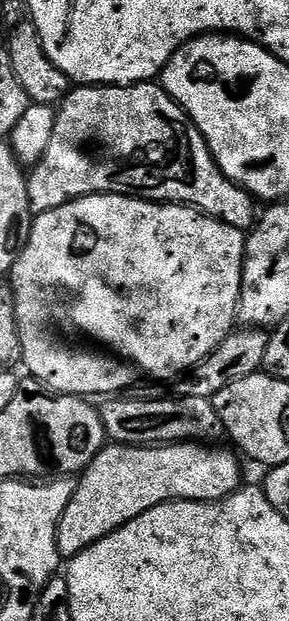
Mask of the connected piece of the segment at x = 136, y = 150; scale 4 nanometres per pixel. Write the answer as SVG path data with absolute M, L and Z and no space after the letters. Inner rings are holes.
M159 83L72 88L58 106L53 139L49 139L45 155L30 170L27 186L31 212L35 215L53 211L78 197L120 193L126 197L142 197L144 201L190 205L200 213L208 213L218 221L229 223L229 227L244 231L254 229L261 216L257 198L223 174L195 122Z

